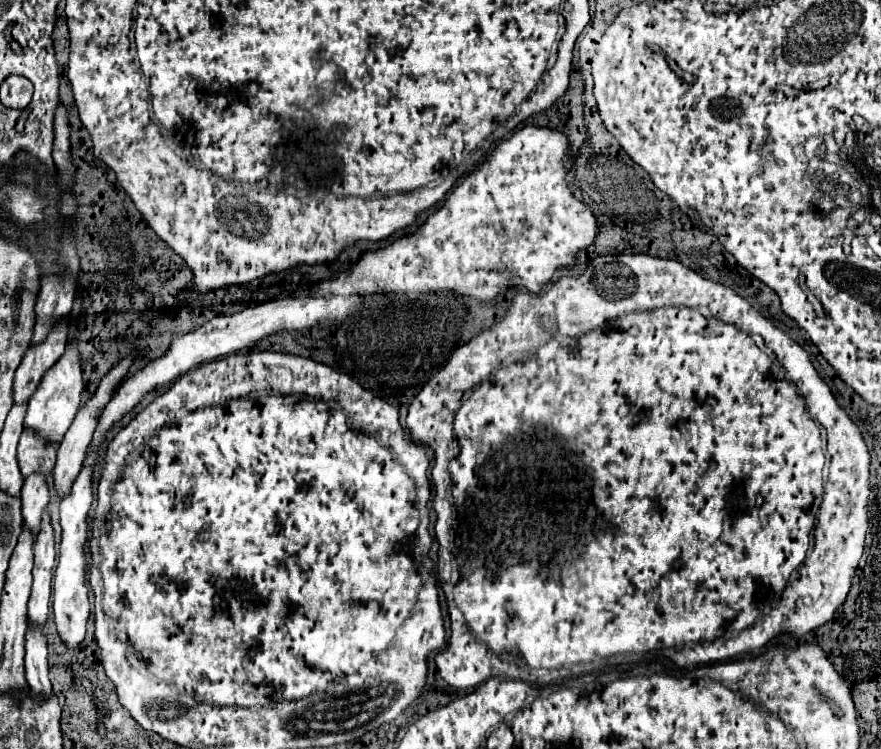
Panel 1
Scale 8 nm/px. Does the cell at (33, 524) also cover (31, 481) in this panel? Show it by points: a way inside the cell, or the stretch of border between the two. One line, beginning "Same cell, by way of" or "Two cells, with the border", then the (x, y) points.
Same cell, by way of (30, 503)

